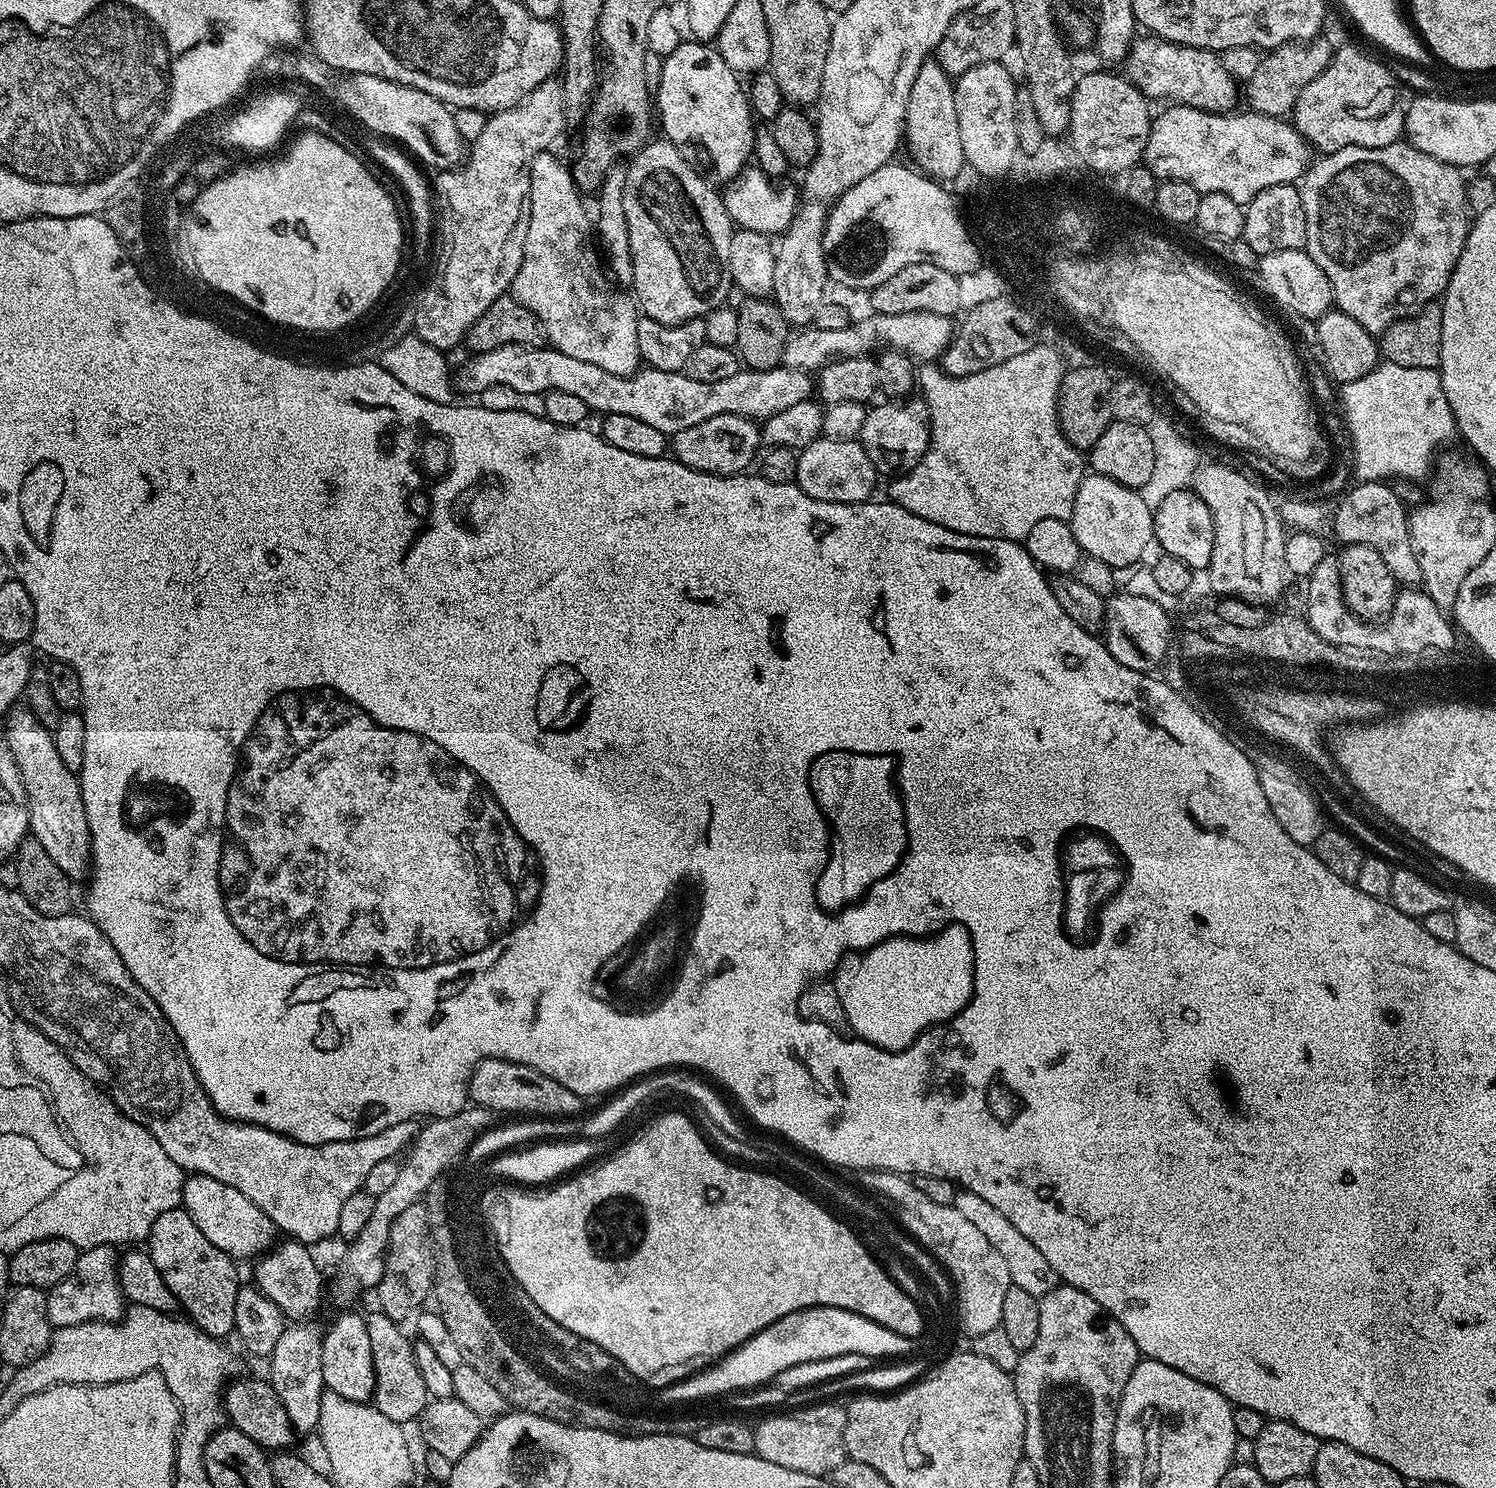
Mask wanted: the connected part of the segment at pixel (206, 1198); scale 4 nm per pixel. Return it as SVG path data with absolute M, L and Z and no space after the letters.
M189 1175L184 1182L182 1207L192 1215L194 1222L198 1222L198 1230L202 1230L218 1250L240 1262L269 1251L278 1236L276 1225L264 1211L250 1202L246 1194L234 1190L234 1186L226 1186L226 1182L218 1182L218 1178Z

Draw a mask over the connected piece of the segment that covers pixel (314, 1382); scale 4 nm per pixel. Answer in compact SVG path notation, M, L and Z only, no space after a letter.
M296 1322L285 1327L282 1338L278 1338L278 1346L274 1346L270 1363L272 1376L270 1383L278 1398L286 1406L286 1414L290 1414L290 1422L297 1433L315 1433L320 1422L322 1394L326 1391L322 1378L322 1339L321 1329L311 1328L311 1323Z

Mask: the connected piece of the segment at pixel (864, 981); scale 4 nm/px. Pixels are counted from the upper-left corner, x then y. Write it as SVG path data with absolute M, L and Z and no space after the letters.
M944 920L940 928L928 928L928 932L892 932L888 939L880 936L880 942L872 940L868 948L872 948L868 956L848 960L832 974L832 983L847 1014L847 1025L859 1039L888 1052L900 1052L926 1029L947 1023L958 1015L971 987L974 960L968 920Z

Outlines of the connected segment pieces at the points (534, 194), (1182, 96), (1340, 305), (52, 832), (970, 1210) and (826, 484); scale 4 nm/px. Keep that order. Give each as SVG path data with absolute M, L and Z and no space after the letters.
M551 151L543 152L532 163L530 226L526 230L522 266L512 283L511 295L536 316L551 347L562 354L570 354L570 358L594 362L594 366L602 366L602 370L610 374L632 376L642 364L638 350L638 322L641 317L637 305L627 291L617 287L613 277L606 271L594 239L594 224L590 212L588 216L584 209L584 200L576 189L576 180L571 170L552 155Z
M1144 34L1136 38L1128 49L1127 64L1127 79L1153 101L1164 100L1169 96L1172 104L1185 104L1191 108L1225 114L1231 113L1237 107L1238 81L1232 77L1230 70L1226 70L1219 55L1208 48L1172 44L1159 36Z
M1397 142L1381 148L1346 146L1337 152L1321 155L1319 159L1317 164L1315 161L1304 173L1298 187L1302 198L1302 210L1306 210L1306 251L1310 258L1314 258L1314 262L1318 262L1318 266L1322 266L1322 274L1326 274L1326 278L1330 280L1335 307L1350 314L1350 318L1354 318L1358 326L1373 334L1379 334L1385 332L1394 321L1410 316L1413 312L1420 311L1423 305L1443 297L1464 249L1470 227L1470 216L1468 220L1468 212L1464 209L1465 173L1454 164L1430 158L1430 154L1422 154L1422 150L1418 150L1411 142Z
M13 707L7 713L6 719L8 721L4 724L2 736L7 740L8 748L14 754L14 760L18 762L18 770L22 774L22 782L28 795L28 826L31 835L38 842L42 842L46 854L50 854L50 858L58 862L58 870L62 870L73 881L79 882L80 879L83 881L92 859L92 835L86 822L86 810L82 802L82 790L77 773L71 772L66 762L62 762L58 746L52 737L53 729L42 726L40 719L27 707Z
M960 1190L953 1199L952 1207L958 1210L958 1214L965 1216L989 1240L994 1250L998 1250L1002 1262L1006 1262L1006 1270L1012 1279L1012 1287L1026 1290L1026 1294L1034 1294L1039 1298L1050 1294L1050 1290L1054 1290L1061 1283L1060 1275L1056 1273L1054 1266L1050 1266L1050 1262L1046 1262L1044 1255L1038 1251L1038 1246L1034 1246L1030 1238L1025 1238L1015 1228L1014 1222L1010 1222L1010 1218L1005 1218L993 1204L978 1198L978 1194Z
M821 438L799 449L796 457L795 485L810 498L839 504L862 504L873 499L878 473L859 439L829 440Z

